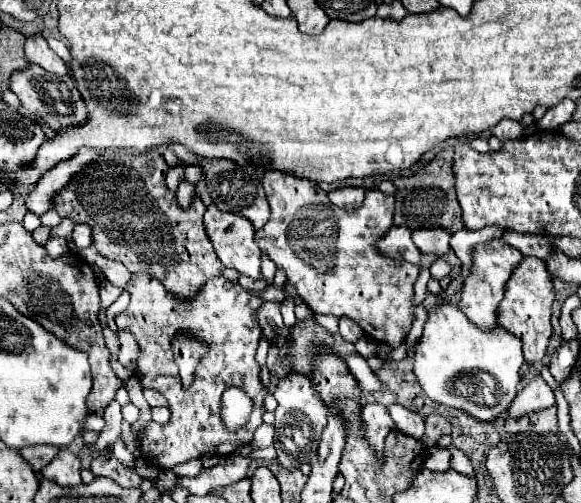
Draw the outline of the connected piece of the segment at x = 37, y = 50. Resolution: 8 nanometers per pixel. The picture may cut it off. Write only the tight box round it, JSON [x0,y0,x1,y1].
[25,35,67,77]

